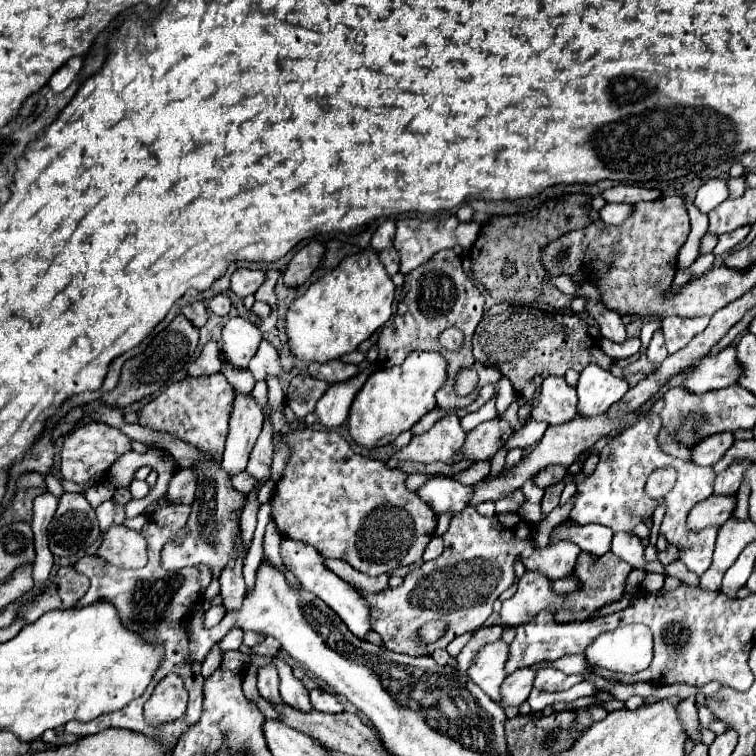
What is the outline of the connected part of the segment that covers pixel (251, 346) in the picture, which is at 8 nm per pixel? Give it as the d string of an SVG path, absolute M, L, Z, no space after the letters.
M232 318L222 330L222 356L238 370L246 370L262 342L262 332L250 320Z

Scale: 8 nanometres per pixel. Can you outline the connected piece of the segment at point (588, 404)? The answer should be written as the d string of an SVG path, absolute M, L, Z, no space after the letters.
M596 364L586 366L576 386L578 414L586 418L604 414L614 402L618 402L628 392L628 388L630 386L624 378L616 378Z

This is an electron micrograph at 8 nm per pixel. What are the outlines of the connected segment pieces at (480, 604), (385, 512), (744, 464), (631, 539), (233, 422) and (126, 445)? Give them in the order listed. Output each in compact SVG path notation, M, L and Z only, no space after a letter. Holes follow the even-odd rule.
M468 506L462 514L454 516L452 522L450 522L450 528L446 530L446 534L444 534L442 538L444 538L444 544L446 544L442 556L436 558L436 560L432 560L432 562L424 562L420 568L414 568L414 570L404 578L404 584L402 584L402 586L398 586L398 588L388 588L388 590L378 592L378 594L374 594L374 596L366 596L366 594L362 592L362 596L364 596L364 598L368 600L368 604L370 604L372 626L374 626L374 630L384 638L384 644L386 644L386 648L390 648L390 650L396 650L396 652L402 652L402 654L408 654L408 656L430 656L436 648L446 648L456 636L460 636L460 634L464 634L464 632L474 632L474 630L478 630L478 628L486 622L486 618L492 614L492 604L494 604L494 600L496 600L504 590L508 590L508 588L512 586L512 582L514 582L514 558L517 558L517 556L521 557L526 570L537 571L546 575L551 580L557 580L572 574L577 557L581 551L581 549L572 542L558 542L558 544L541 548L536 545L534 538L532 538L532 526L528 526L516 512L504 512L504 514L494 514L492 518L486 518L486 516L480 516L480 514L474 510L474 506ZM430 620L442 620L442 622L446 622L446 632L444 632L444 636L442 636L438 642L434 642L434 644L422 644L422 642L418 640L418 630L420 630L426 622L430 622Z
M306 426L302 430L288 430L282 434L282 438L292 452L282 478L276 482L276 490L272 496L272 520L286 538L314 546L326 558L342 558L352 568L368 576L392 572L422 558L424 548L436 530L436 514L426 502L422 502L422 498L418 498L416 492L406 488L408 472L398 468L390 470L380 460L364 458L352 452L346 438L338 432Z
M738 460L734 462L730 468L726 468L724 472L720 472L716 476L716 484L714 484L714 490L716 494L734 494L738 492L738 486L744 478L744 472L754 464L754 460Z
M616 532L610 552L616 554L618 558L622 558L624 562L628 562L634 570L642 568L646 572L656 572L656 574L666 576L666 570L664 570L664 566L660 562L648 562L644 558L642 540L632 532Z
M236 394L234 410L230 416L230 434L226 440L222 468L232 476L246 470L250 450L254 448L262 430L262 410L252 396Z
M90 422L86 426L76 428L74 432L70 432L66 436L62 452L60 452L60 456L62 456L62 466L60 466L62 476L64 476L64 480L72 480L72 482L78 482L78 484L84 484L92 476L98 476L98 474L106 476L112 462L128 450L130 450L130 438L126 434L122 434L120 430L116 430L114 426L108 426L104 422Z

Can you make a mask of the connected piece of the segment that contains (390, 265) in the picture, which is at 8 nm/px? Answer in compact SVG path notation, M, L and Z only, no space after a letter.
M390 246L390 248L386 248L386 250L382 250L382 252L378 252L378 258L380 258L380 262L384 264L384 268L386 268L386 272L390 274L390 276L394 276L396 272L398 272L398 266L400 266L400 262L398 262L398 252Z

